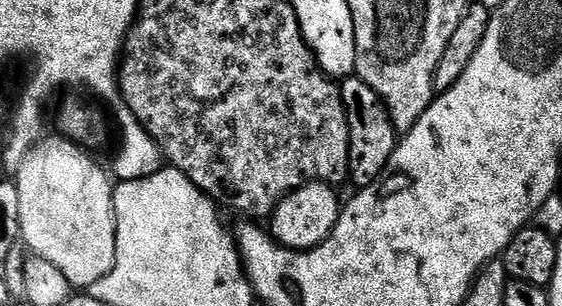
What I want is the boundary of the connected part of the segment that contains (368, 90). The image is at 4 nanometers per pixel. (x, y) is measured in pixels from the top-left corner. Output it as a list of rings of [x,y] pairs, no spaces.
[[[350,76],[340,83],[339,89],[349,125],[349,172],[347,178],[350,183],[354,182],[354,187],[369,186],[387,168],[387,164],[393,155],[393,149],[399,141],[399,130],[397,134],[396,128],[393,127],[394,115],[389,113],[384,100],[378,96],[375,88],[371,88],[371,84],[367,84],[363,78]]]

